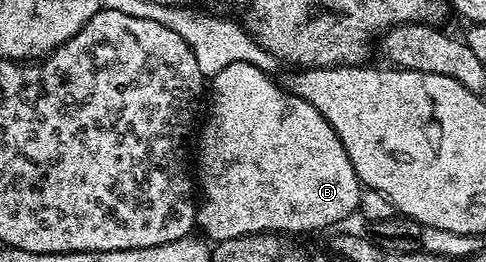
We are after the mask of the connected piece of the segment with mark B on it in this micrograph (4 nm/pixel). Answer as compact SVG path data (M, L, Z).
M231 62L227 70L219 70L217 76L211 80L211 96L213 92L213 117L209 120L209 133L205 136L205 145L201 148L201 172L199 168L199 188L205 191L205 197L200 197L197 209L197 224L206 232L204 235L210 241L216 242L227 238L239 238L247 234L260 232L276 232L278 234L301 234L297 232L317 232L320 228L329 228L340 220L345 220L349 215L358 211L361 203L363 185L357 179L355 170L351 166L351 158L347 158L347 150L343 150L343 142L339 142L339 134L315 110L311 102L293 96L286 92L272 75L255 66L247 66L247 62Z

